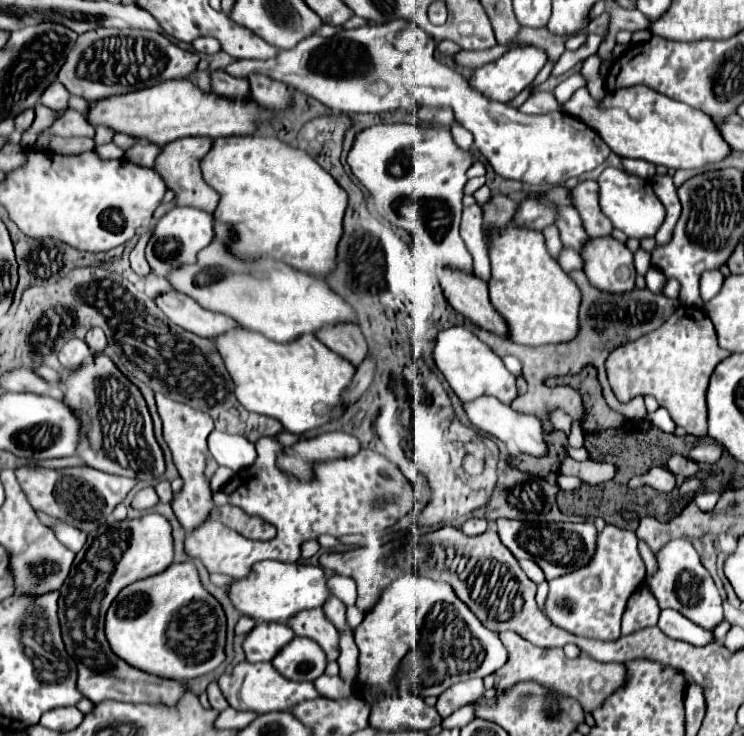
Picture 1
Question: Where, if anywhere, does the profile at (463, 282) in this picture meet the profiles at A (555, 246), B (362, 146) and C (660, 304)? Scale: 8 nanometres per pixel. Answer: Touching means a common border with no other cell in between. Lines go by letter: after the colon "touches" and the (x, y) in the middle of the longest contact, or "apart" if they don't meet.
A: apart
B: touches (457, 269)
C: touches (487, 330)

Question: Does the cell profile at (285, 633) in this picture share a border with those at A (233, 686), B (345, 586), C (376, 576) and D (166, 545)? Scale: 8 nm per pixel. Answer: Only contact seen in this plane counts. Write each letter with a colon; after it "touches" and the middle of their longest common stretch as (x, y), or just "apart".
A: touches (257, 661)
B: apart
C: apart
D: apart

